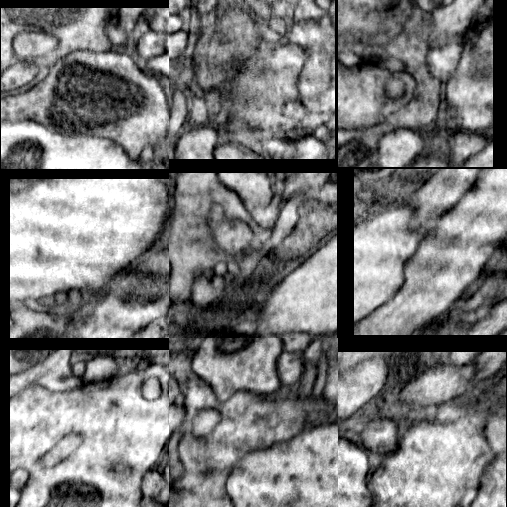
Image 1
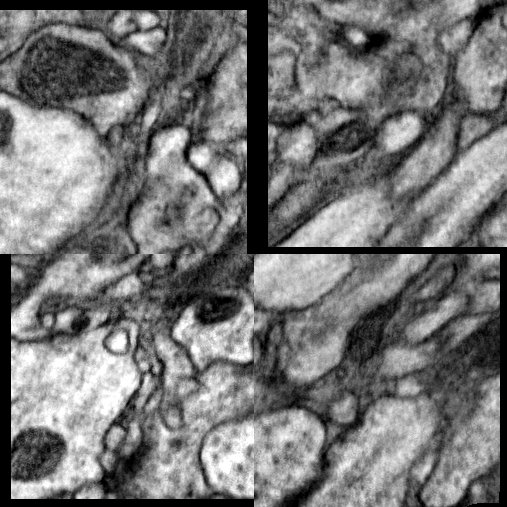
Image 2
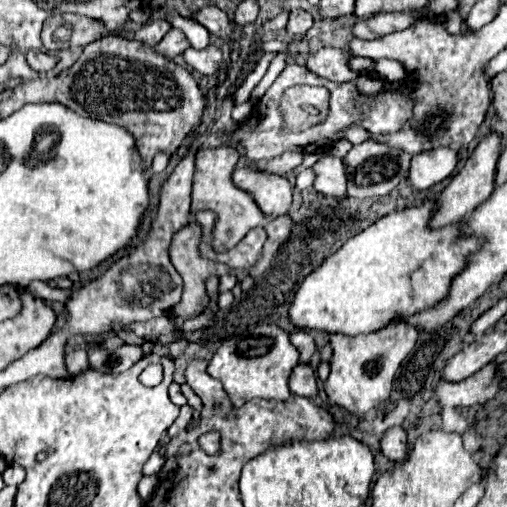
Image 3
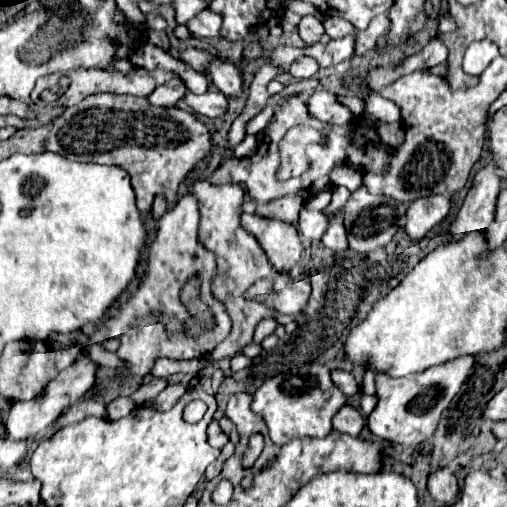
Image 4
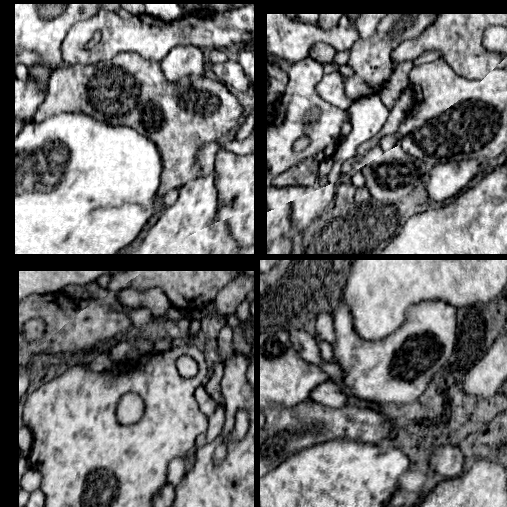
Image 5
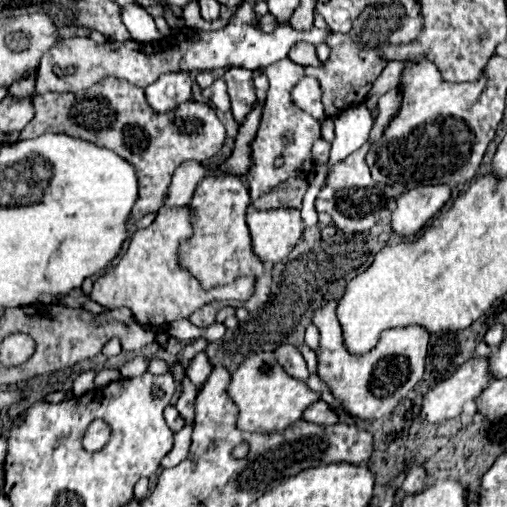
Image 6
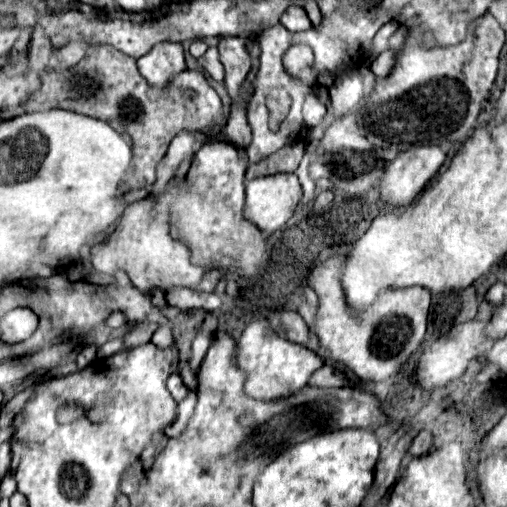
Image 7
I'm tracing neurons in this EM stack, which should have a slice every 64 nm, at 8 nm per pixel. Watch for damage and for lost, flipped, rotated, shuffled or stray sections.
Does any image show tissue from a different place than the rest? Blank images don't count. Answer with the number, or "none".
none

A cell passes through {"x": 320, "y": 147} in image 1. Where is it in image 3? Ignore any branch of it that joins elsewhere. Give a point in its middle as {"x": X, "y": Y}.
{"x": 330, "y": 179}

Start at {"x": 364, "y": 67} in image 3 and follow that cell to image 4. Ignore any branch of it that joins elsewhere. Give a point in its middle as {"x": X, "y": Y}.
{"x": 356, "y": 105}

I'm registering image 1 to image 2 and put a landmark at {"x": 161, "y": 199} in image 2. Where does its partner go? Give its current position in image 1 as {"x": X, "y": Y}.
{"x": 193, "y": 217}

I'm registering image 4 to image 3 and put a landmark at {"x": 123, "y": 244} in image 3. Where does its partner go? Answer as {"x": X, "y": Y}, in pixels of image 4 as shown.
{"x": 132, "y": 292}

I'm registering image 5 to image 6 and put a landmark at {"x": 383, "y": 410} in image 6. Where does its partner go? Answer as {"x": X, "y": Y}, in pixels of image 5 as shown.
{"x": 410, "y": 390}

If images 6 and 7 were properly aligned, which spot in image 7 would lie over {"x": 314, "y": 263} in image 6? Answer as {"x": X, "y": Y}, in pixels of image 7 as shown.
{"x": 313, "y": 228}

